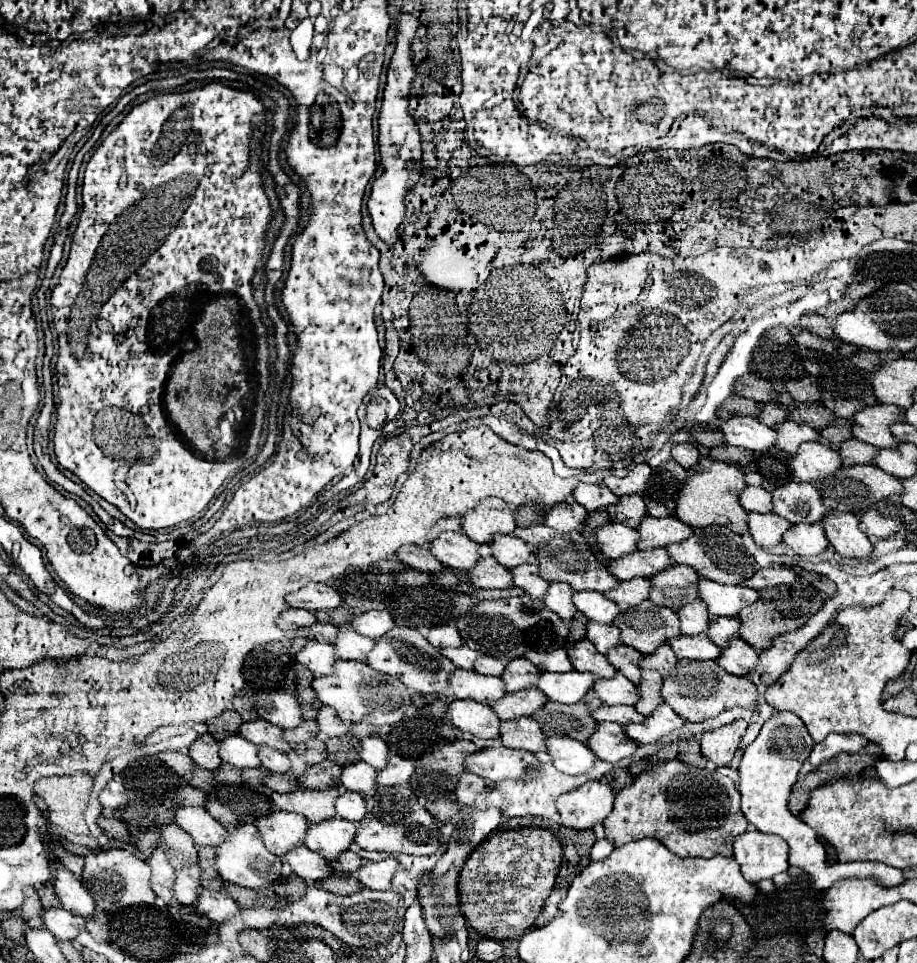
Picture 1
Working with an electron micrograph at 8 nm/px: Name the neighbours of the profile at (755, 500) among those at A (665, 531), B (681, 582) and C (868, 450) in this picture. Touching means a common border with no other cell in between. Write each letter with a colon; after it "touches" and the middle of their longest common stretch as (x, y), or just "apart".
A: apart
B: apart
C: apart

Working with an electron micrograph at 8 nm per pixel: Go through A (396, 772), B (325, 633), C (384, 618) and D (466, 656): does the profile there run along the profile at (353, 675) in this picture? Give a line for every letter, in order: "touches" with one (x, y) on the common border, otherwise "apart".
A: apart
B: apart
C: apart
D: apart

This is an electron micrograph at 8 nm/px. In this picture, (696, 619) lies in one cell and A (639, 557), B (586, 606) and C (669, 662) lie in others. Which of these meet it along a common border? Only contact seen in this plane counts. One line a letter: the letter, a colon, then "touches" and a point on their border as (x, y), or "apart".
A: apart
B: apart
C: apart

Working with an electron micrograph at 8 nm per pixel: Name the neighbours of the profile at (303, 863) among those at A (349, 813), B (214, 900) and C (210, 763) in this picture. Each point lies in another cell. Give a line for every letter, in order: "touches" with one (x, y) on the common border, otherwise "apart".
A: apart
B: apart
C: apart

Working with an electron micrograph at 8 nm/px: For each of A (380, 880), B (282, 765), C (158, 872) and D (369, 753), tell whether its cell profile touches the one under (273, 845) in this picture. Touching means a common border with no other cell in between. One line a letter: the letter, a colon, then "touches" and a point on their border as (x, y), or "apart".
A: apart
B: apart
C: apart
D: apart

